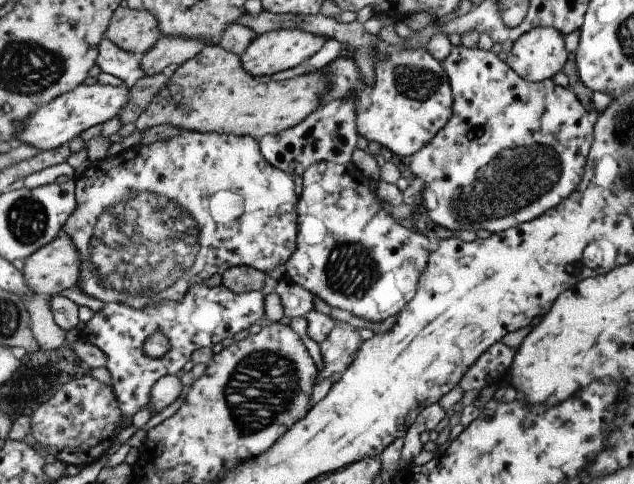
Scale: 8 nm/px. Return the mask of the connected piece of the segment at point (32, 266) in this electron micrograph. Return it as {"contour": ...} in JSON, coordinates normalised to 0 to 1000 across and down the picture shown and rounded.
{"contour":[[[96,479],[95,486],[80,498],[76,506],[65,510],[57,523],[38,537],[36,572],[43,593],[52,605],[68,612],[69,616],[85,614],[96,601],[112,597],[112,593],[125,589],[125,568],[128,568],[128,535],[125,535],[125,519],[115,506],[112,490]]]}

